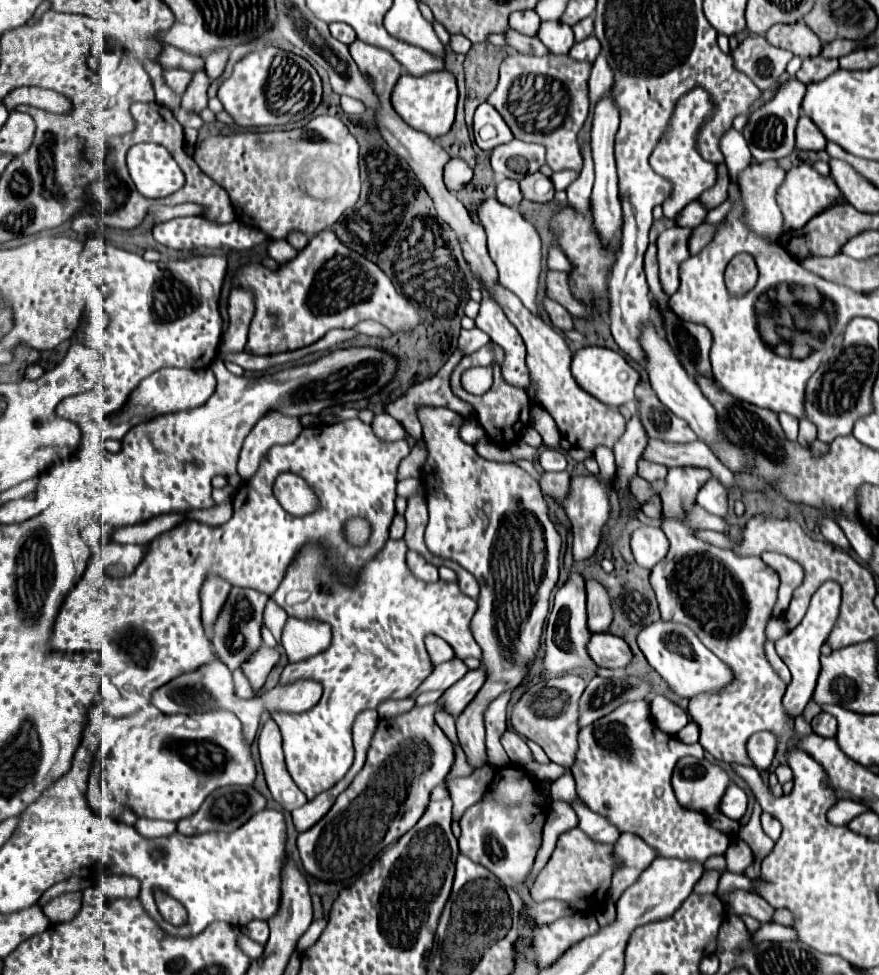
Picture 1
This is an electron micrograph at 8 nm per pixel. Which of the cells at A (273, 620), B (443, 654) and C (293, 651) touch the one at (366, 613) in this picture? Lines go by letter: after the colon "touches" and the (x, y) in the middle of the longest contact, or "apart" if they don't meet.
A: touches (280, 606)
B: touches (441, 639)
C: touches (317, 621)

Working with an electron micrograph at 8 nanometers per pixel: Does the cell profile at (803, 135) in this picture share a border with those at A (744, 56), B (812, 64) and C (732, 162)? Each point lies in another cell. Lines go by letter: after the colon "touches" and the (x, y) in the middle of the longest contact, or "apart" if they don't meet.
A: apart
B: apart
C: apart

